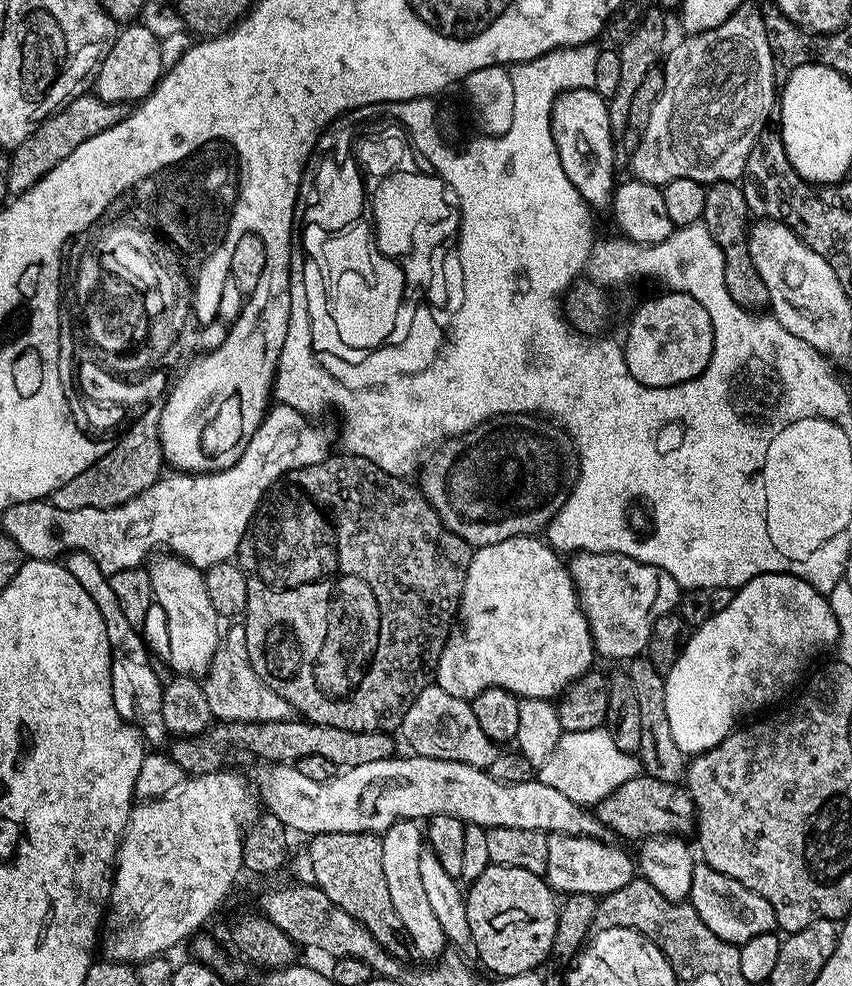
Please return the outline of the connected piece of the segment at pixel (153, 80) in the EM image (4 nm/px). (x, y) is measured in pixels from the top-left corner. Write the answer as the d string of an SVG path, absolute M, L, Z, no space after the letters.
M129 23L117 31L116 39L109 44L108 52L94 73L94 95L108 104L128 106L145 100L160 83L160 77L166 71L161 37L156 37L146 25L140 23Z

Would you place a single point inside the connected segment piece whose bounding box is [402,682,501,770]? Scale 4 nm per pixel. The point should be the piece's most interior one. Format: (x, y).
(437, 725)

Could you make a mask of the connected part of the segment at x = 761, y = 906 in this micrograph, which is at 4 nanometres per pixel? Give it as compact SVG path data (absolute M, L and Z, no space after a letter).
M696 862L693 866L689 897L700 920L706 922L706 926L710 926L710 930L714 930L714 934L727 944L739 946L750 938L758 938L758 934L766 934L776 928L776 912L762 894L754 894L754 890L742 886L742 882L703 862Z

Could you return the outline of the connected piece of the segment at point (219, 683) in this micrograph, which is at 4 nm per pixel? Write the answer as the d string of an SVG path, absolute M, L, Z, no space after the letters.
M225 650L217 651L212 664L202 680L202 687L206 694L206 702L210 702L210 710L217 721L223 722L282 722L291 720L294 710L282 694L274 694L258 674L239 655L231 656Z

